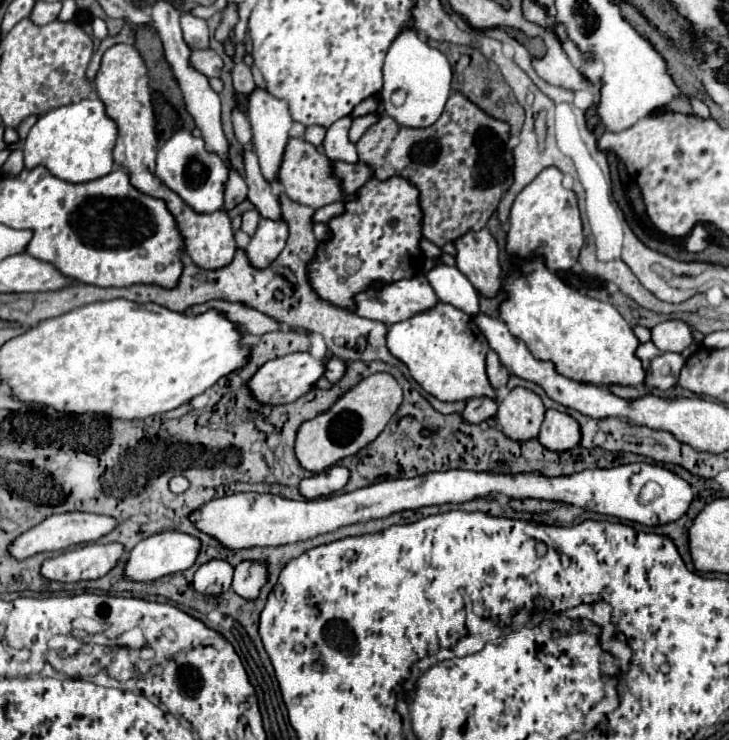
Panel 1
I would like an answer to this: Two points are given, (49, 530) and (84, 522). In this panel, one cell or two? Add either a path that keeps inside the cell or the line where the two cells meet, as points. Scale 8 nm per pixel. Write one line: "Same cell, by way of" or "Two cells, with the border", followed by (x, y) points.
Same cell, by way of (66, 530)

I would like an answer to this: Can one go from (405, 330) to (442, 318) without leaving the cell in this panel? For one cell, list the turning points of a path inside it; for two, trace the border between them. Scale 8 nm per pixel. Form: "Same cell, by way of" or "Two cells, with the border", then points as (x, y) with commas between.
Same cell, by way of (423, 334)

